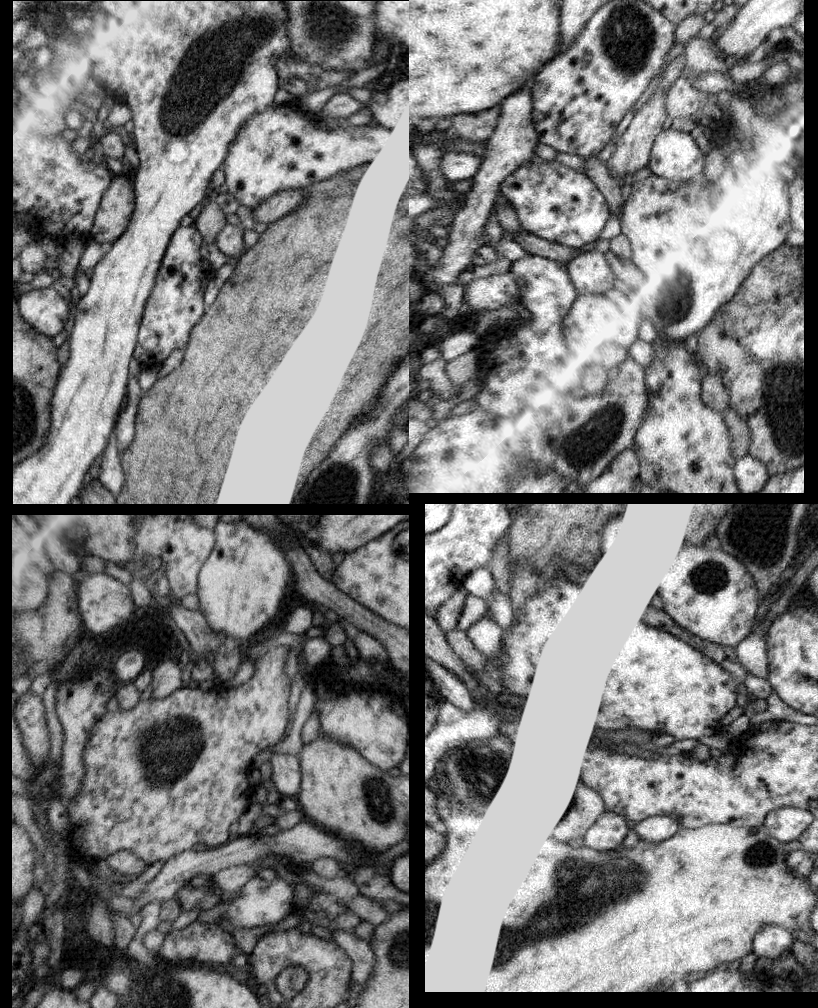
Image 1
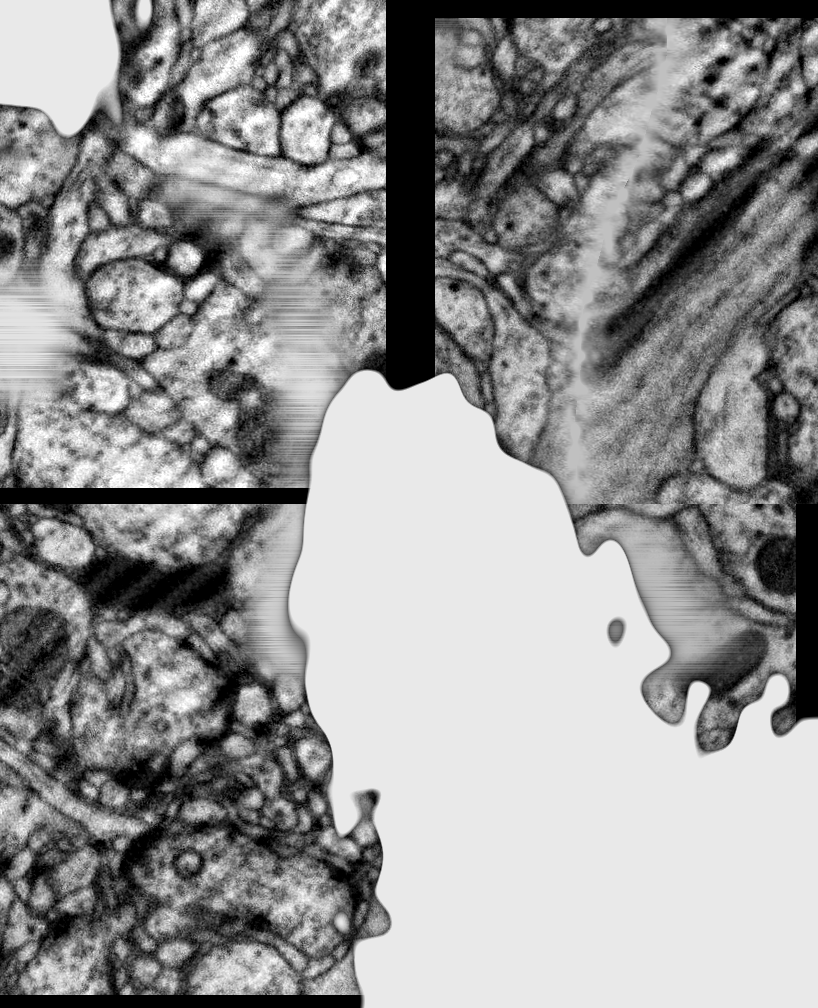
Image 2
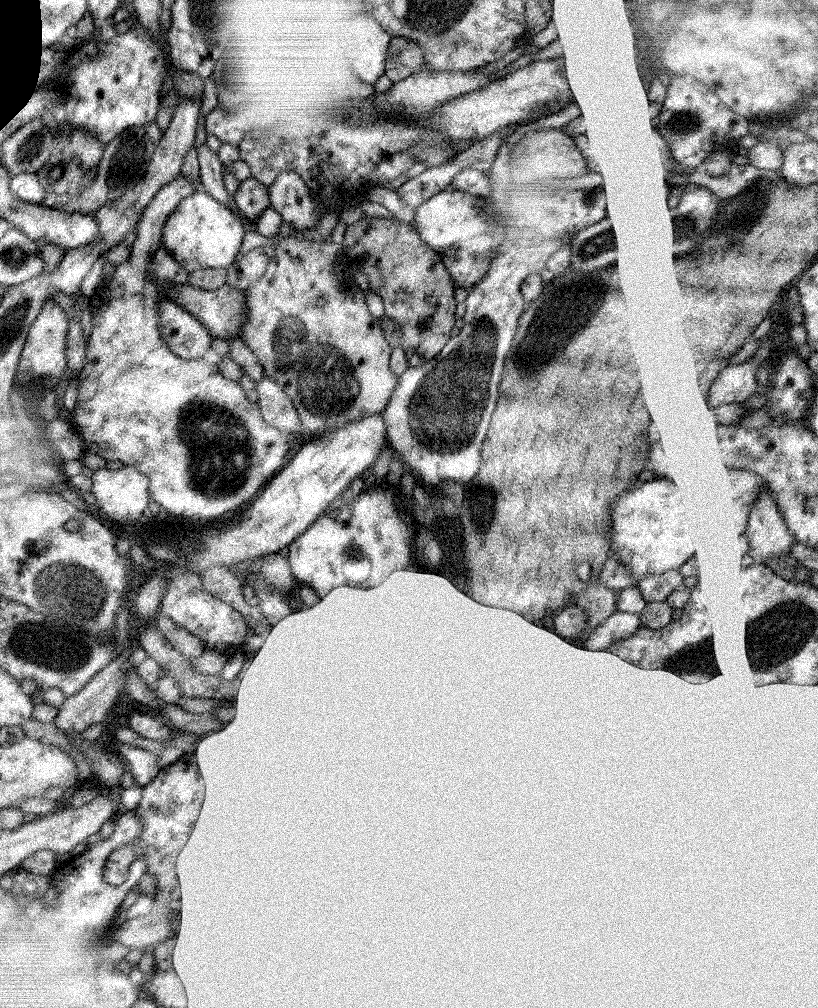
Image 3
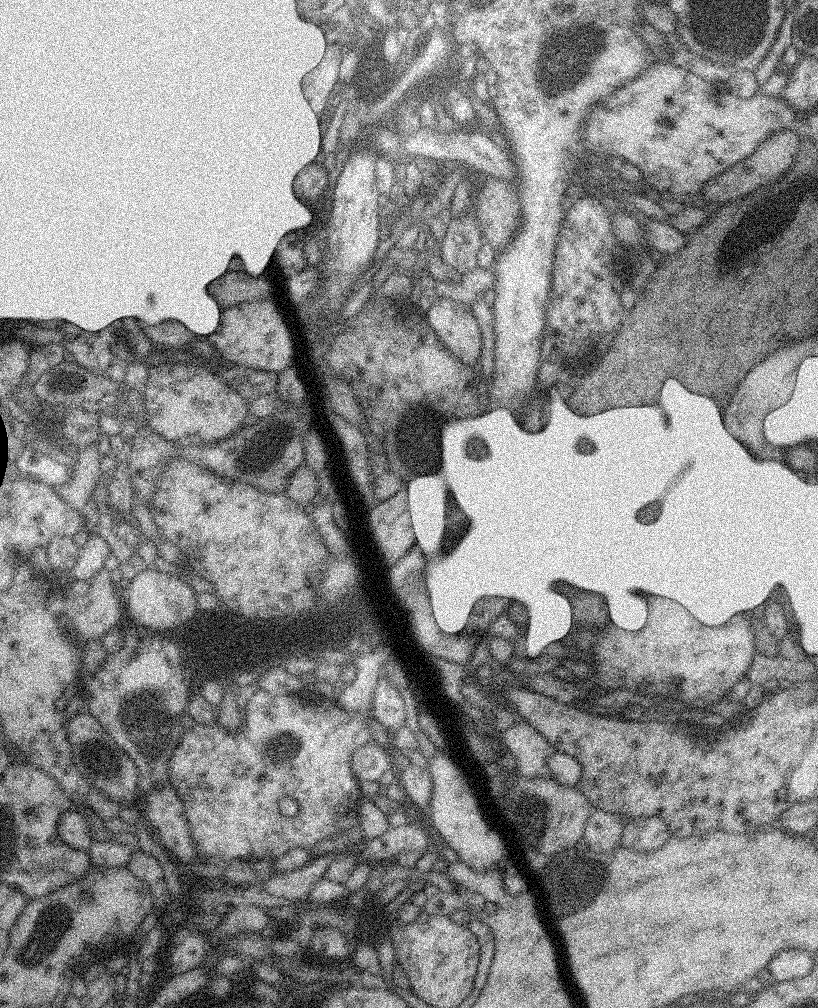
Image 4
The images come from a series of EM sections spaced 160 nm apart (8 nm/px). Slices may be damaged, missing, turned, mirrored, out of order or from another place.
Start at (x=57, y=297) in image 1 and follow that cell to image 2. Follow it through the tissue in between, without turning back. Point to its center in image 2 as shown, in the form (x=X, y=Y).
(x=462, y=310)

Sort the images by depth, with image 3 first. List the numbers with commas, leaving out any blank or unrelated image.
3, 2, 4, 1

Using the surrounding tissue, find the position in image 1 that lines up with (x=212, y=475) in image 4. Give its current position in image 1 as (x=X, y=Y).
(x=543, y=442)

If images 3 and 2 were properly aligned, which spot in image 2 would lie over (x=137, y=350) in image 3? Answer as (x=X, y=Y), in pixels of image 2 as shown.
(x=66, y=413)

